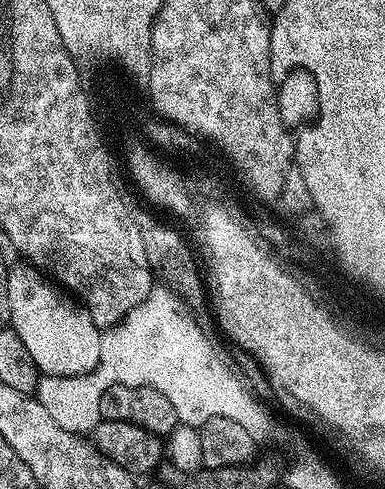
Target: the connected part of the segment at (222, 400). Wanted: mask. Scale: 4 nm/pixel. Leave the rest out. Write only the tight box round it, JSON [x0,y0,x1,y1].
[36,288,272,444]

